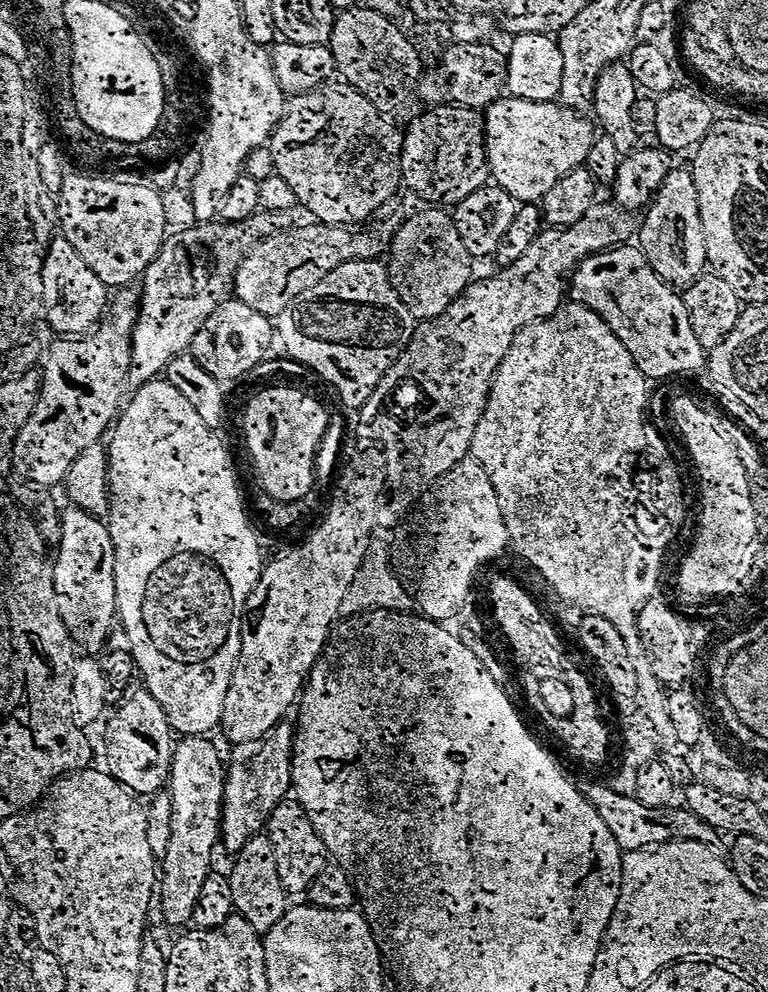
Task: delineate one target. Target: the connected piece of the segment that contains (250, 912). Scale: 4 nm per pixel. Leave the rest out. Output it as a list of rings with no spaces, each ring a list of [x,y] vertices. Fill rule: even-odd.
[[[259,834],[249,841],[237,860],[240,861],[237,862],[233,874],[230,874],[233,882],[233,907],[241,919],[250,922],[256,933],[265,936],[283,920],[290,908],[290,900],[279,871],[277,849],[267,835]]]

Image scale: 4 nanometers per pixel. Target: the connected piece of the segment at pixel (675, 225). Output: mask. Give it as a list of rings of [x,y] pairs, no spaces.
[[[674,168],[659,190],[647,211],[646,222],[638,230],[638,242],[644,256],[653,270],[668,284],[675,288],[685,288],[700,280],[708,268],[708,251],[706,250],[704,227],[702,226],[701,204],[698,202],[697,183],[689,169]]]

